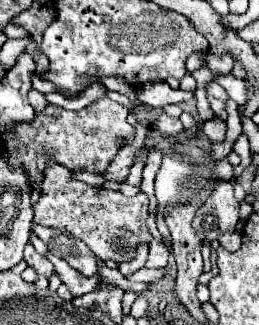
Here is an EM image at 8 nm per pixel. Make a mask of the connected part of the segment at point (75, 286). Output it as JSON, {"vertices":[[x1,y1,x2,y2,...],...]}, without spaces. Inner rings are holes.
{"vertices":[[47,251,45,257,55,265,57,277,67,285,67,289,73,293,73,297,81,297,81,295,93,291,93,289,99,285,97,277,87,277,87,279,83,279,79,273,75,273,75,271,67,265,67,261,59,259,59,257,53,255,51,251]]}

